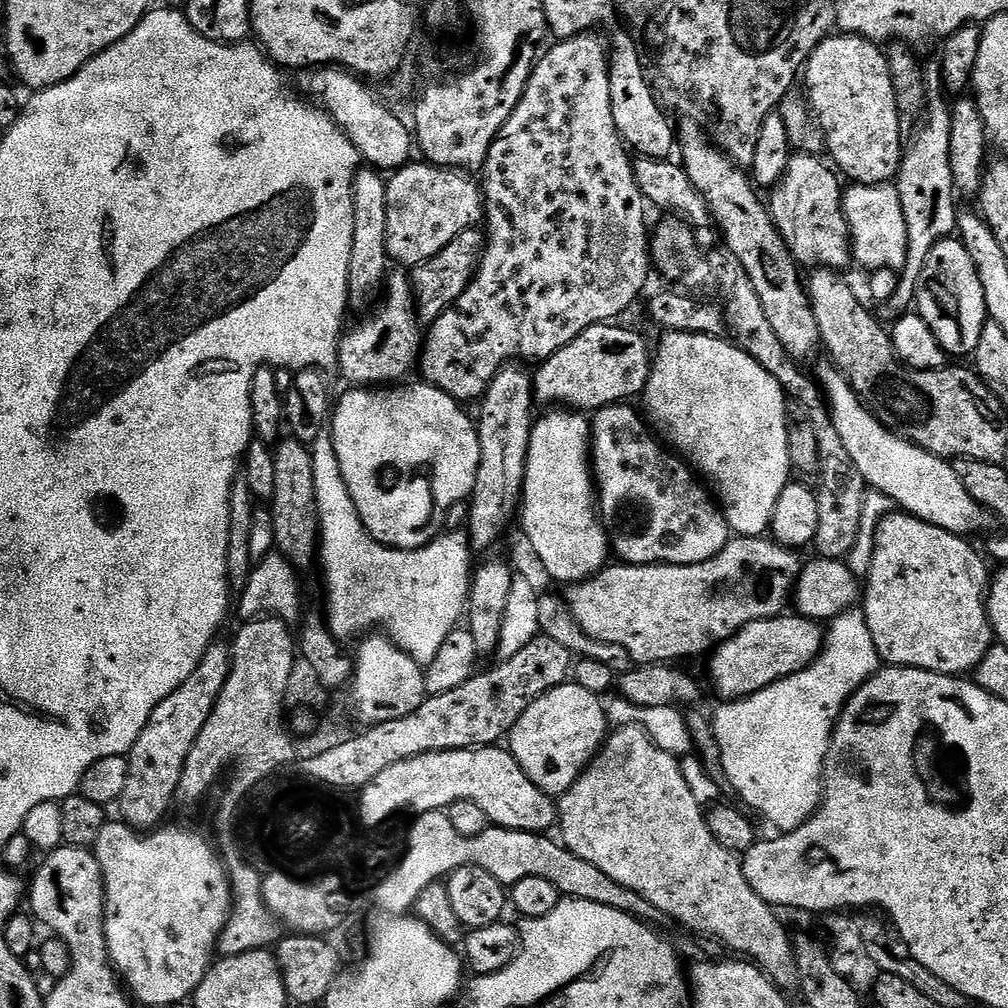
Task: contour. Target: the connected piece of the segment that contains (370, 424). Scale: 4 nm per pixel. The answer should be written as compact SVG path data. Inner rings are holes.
M419 382L420 384L401 383L399 386L352 386L344 397L337 399L334 411L330 417L330 431L334 442L334 454L338 454L338 466L342 469L342 479L346 481L346 490L350 490L350 498L354 498L354 506L366 526L366 530L380 544L388 548L403 548L411 550L424 548L441 535L444 528L444 519L450 510L450 506L463 504L469 499L474 490L474 482L478 474L478 462L480 461L480 443L473 417L468 417L463 412L461 401L454 399L450 394L438 390L432 384Z

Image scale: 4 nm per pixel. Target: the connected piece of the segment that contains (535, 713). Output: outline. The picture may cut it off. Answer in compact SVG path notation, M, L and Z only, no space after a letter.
M565 682L542 694L524 711L506 744L518 766L522 766L526 778L547 796L559 798L588 767L609 732L605 701L597 693L582 690L582 686L574 682Z

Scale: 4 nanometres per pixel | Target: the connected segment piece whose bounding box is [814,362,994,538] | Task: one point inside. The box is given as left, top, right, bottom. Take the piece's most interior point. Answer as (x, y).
(924, 485)

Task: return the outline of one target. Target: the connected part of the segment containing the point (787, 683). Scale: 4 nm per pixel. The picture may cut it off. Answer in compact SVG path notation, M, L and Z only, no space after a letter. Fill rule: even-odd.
M859 607L848 608L841 616L835 616L827 625L826 635L824 637L824 648L820 651L820 656L809 668L804 671L782 678L778 682L774 682L770 686L766 686L762 690L758 690L753 696L745 696L743 700L733 700L727 705L728 708L728 748L723 749L723 772L727 783L732 783L732 788L753 808L751 811L757 817L765 816L770 823L776 827L781 833L792 832L798 826L802 826L806 821L815 814L819 808L821 799L824 795L824 759L828 753L828 747L832 741L832 729L836 719L840 716L849 698L859 690L859 688L867 682L871 676L875 676L882 667L882 661L878 650L874 646L874 638L870 638L870 626L866 622L863 611Z

